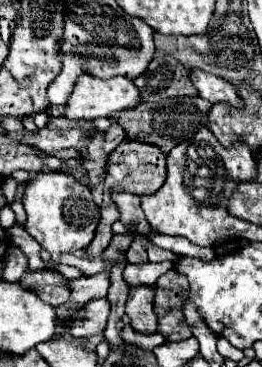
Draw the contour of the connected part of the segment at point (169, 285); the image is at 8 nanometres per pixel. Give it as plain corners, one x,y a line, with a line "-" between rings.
171,269
155,283
155,315
159,319
157,331
167,341
183,341
191,337
193,327
183,315
183,303
189,293
187,277

